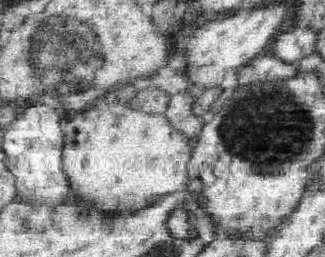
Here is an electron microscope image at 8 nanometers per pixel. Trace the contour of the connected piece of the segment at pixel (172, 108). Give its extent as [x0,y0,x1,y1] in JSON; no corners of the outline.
[166,94,206,139]

